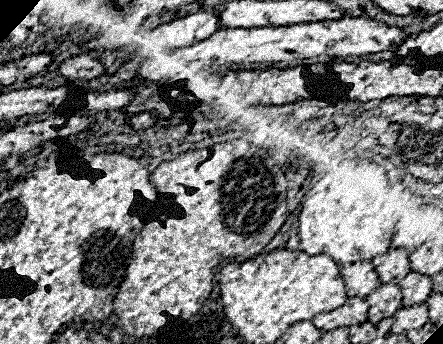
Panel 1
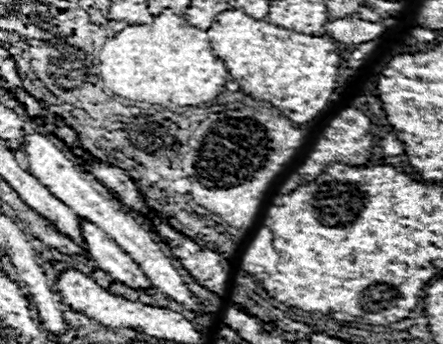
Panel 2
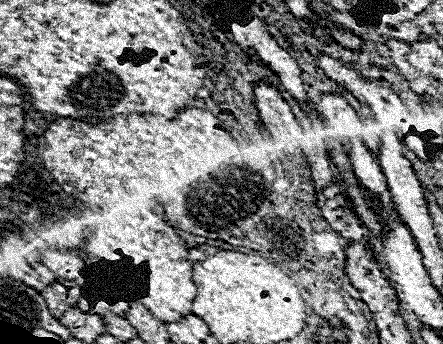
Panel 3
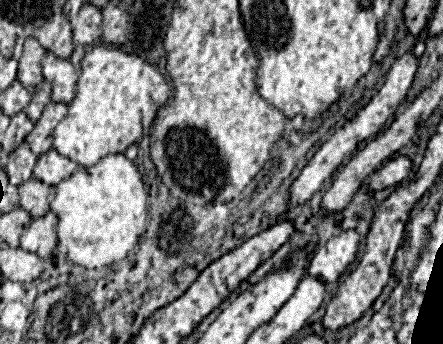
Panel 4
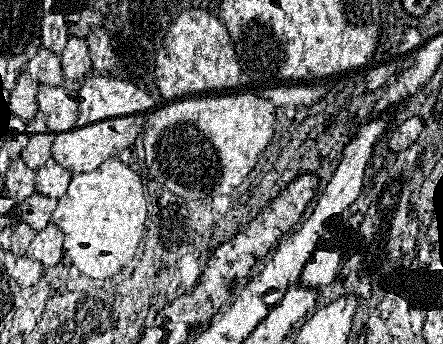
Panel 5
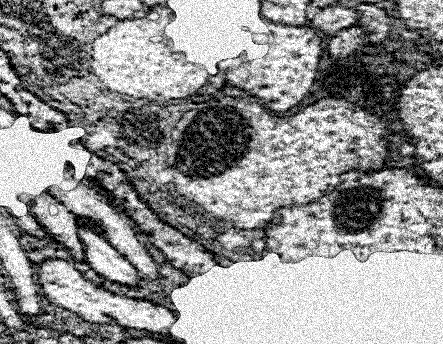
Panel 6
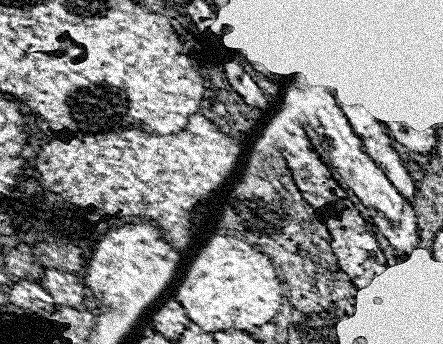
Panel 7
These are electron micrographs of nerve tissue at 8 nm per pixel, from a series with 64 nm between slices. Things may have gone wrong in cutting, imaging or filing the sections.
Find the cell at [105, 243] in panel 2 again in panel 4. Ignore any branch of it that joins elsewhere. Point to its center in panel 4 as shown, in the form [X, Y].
[329, 263]

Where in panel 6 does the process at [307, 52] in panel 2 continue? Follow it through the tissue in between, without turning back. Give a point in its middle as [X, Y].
[279, 64]

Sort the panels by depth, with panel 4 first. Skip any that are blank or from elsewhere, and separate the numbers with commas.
4, 7, 1, 5, 3, 6, 2

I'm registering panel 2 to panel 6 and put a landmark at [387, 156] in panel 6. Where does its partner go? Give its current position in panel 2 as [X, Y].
[377, 151]

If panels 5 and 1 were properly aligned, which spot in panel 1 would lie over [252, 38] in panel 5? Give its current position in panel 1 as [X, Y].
[105, 270]

